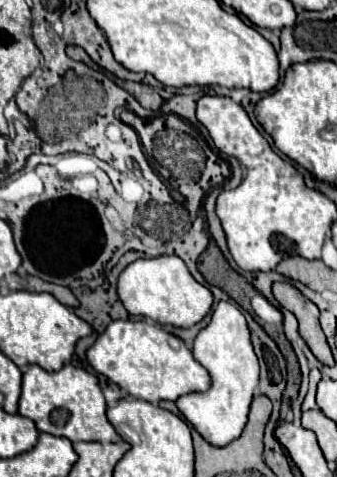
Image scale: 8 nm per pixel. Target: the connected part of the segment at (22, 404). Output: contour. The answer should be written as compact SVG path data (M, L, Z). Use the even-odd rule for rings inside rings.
M33 364L23 374L23 392L19 398L19 414L35 422L39 432L69 438L71 442L117 442L121 436L107 420L107 404L99 386L99 378L83 368L65 364L57 372L47 372Z

